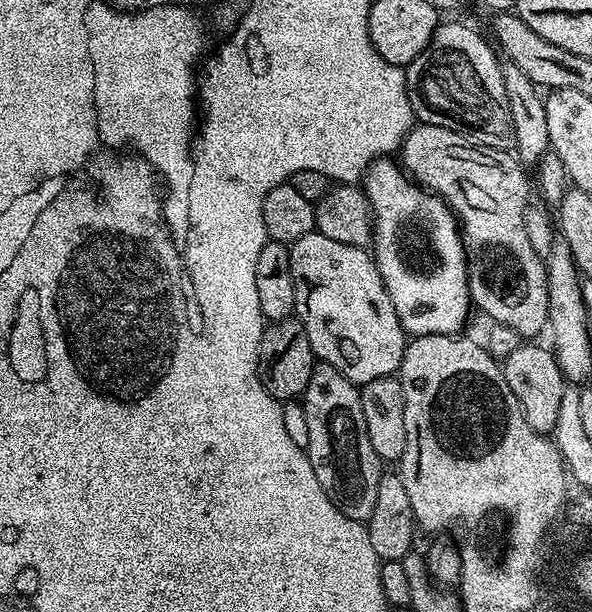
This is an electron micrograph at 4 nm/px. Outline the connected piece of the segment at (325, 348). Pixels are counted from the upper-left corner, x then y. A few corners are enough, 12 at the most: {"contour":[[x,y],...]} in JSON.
{"contour":[[291,244],[313,356],[357,385],[395,376],[406,332],[375,258]]}

